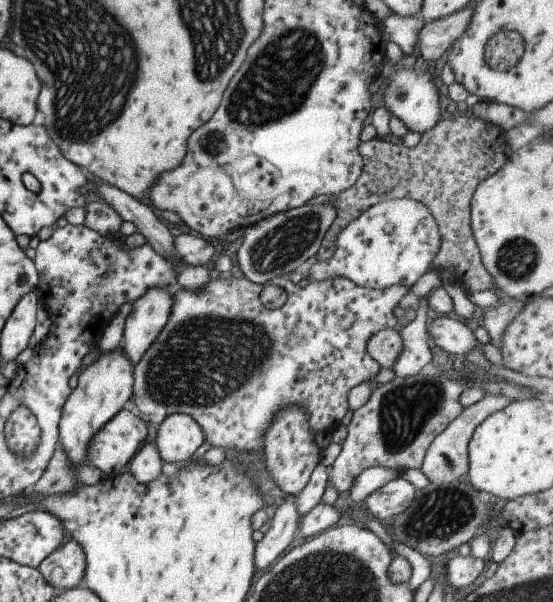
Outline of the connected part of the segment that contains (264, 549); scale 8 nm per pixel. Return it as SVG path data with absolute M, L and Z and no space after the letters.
M288 494L288 498L276 508L262 542L256 543L256 552L254 552L256 570L266 570L270 564L274 564L280 553L284 552L290 542L298 536L296 530L302 516L297 509L297 496L298 494Z

